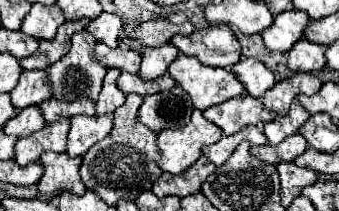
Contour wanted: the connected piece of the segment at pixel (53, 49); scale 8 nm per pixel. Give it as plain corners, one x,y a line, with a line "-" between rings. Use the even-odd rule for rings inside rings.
76,19
76,21
64,21
60,27
58,27
58,33
54,39
50,41
38,41
40,47
38,51
28,57
28,59
22,59
20,65
22,69
46,69
48,65
56,63
58,59
62,59
68,51
70,51
70,37
80,31
80,29
86,29
90,23
90,19

